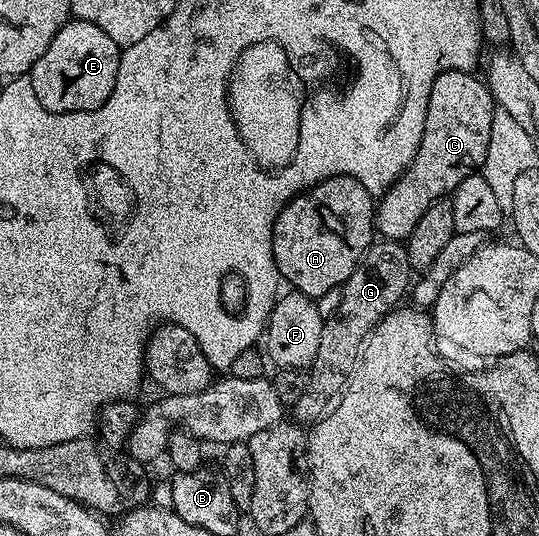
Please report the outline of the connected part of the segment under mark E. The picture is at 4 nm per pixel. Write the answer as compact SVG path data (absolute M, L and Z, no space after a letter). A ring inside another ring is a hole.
M71 18L52 37L52 45L44 49L44 57L36 61L36 65L28 73L28 78L40 105L44 109L56 113L72 113L73 111L94 111L108 101L114 92L116 77L118 76L118 62L122 51L97 25L92 21ZM52 61L64 61L62 69L54 69ZM66 81L66 85L64 85Z

